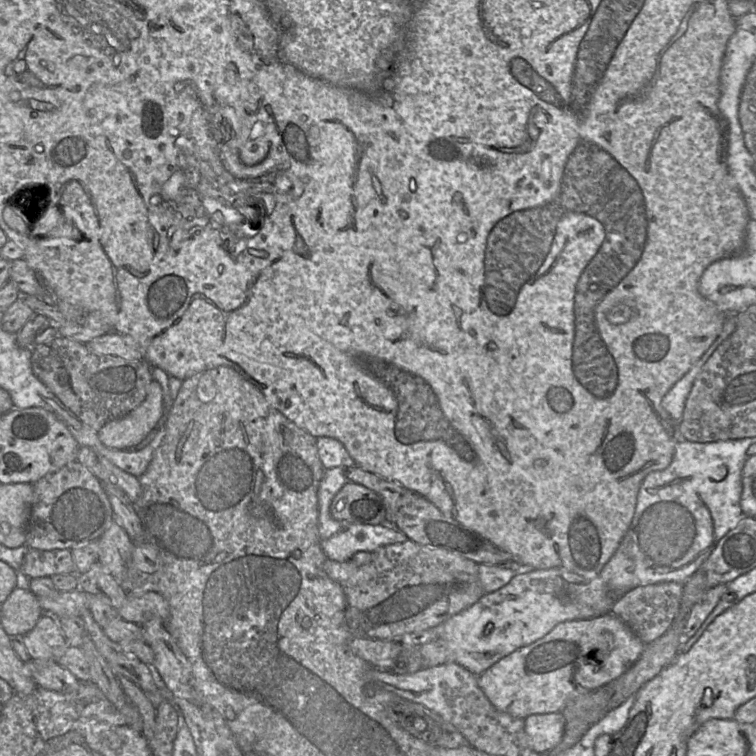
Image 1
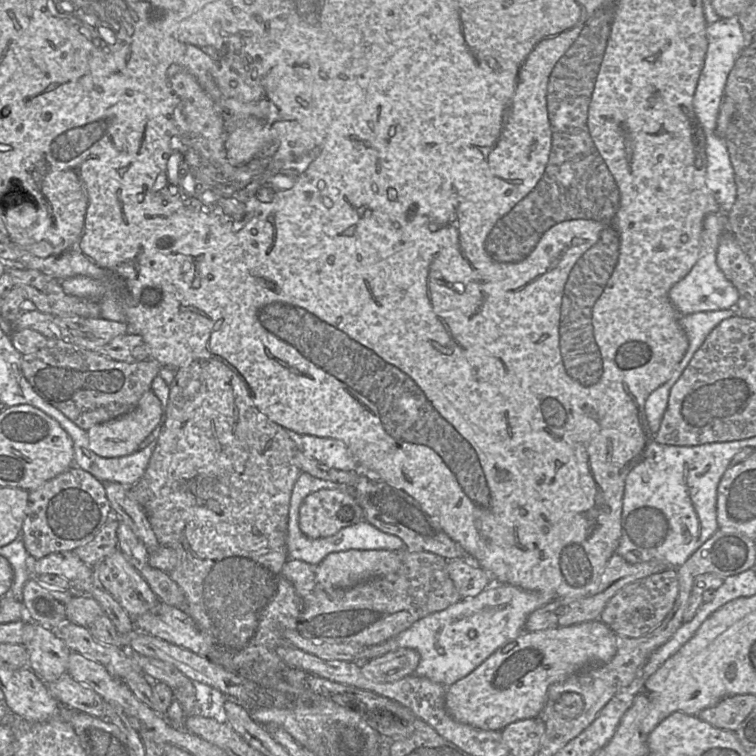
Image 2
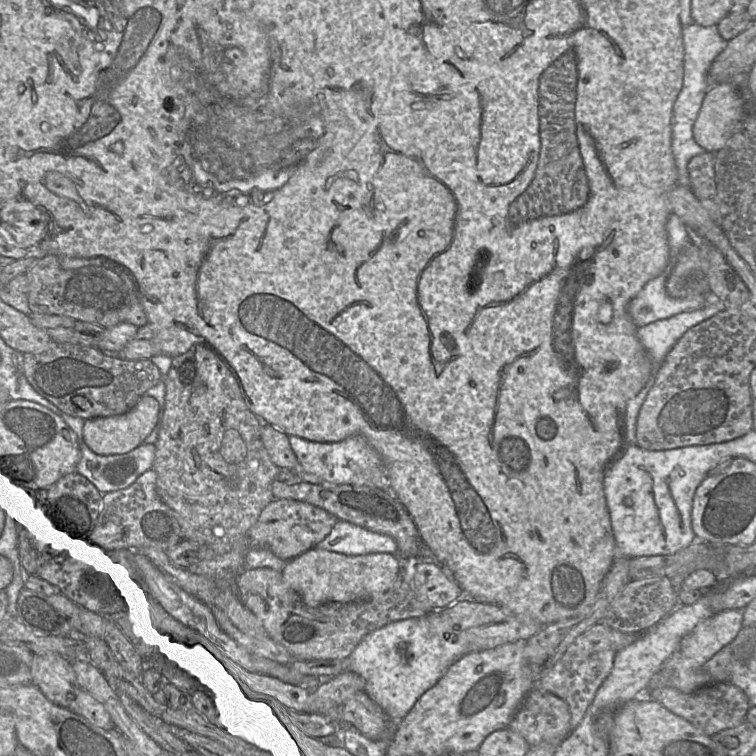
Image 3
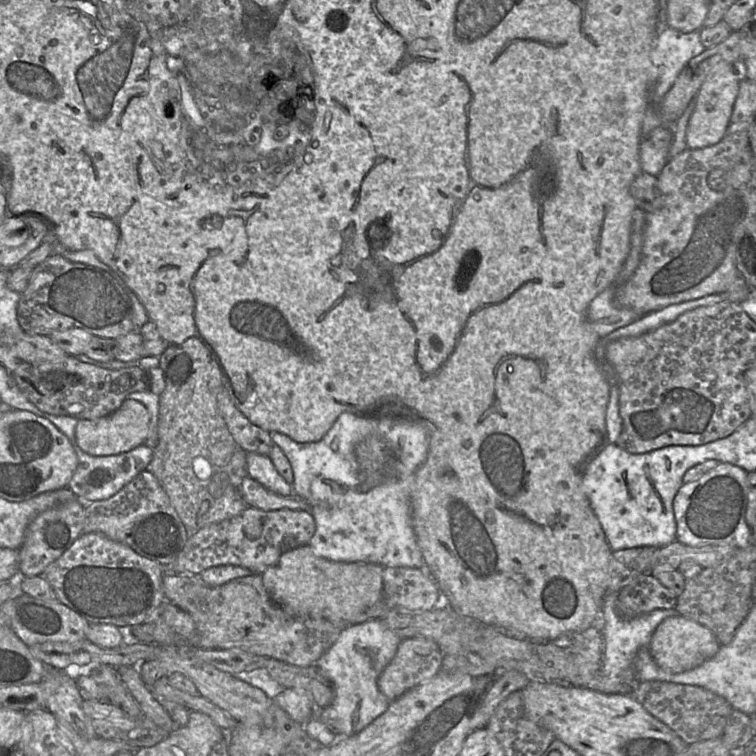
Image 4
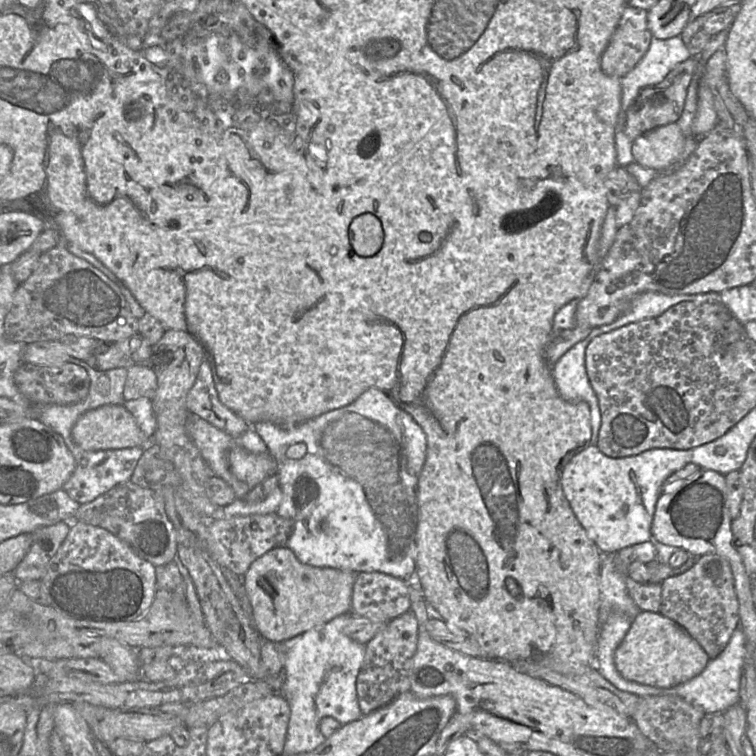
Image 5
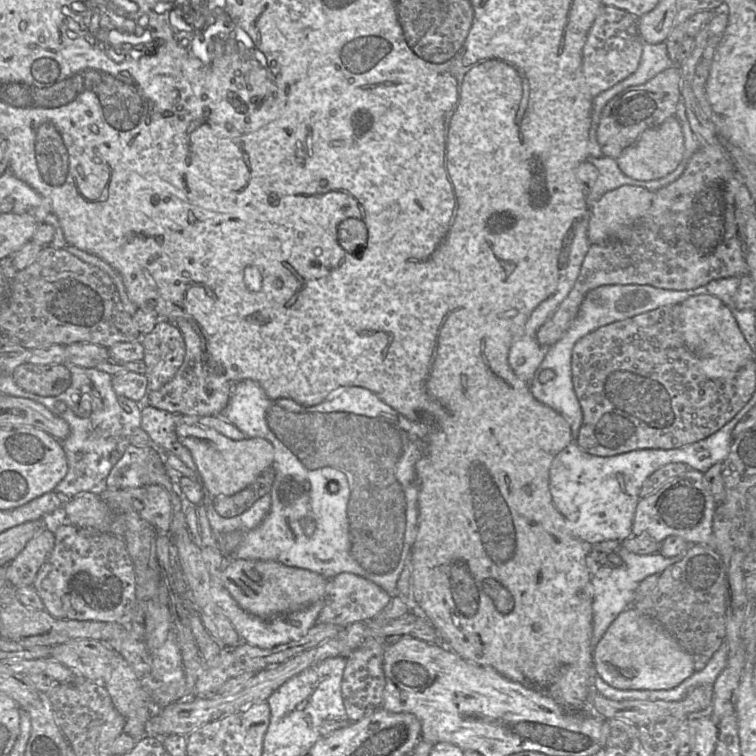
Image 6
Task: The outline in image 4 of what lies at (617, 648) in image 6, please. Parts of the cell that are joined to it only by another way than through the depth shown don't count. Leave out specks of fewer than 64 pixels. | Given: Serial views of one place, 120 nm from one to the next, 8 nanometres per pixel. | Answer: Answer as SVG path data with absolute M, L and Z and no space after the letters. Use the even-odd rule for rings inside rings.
M676 615L665 618L657 626L646 648L658 667L670 673L681 673L693 669L715 656L720 646L710 629Z

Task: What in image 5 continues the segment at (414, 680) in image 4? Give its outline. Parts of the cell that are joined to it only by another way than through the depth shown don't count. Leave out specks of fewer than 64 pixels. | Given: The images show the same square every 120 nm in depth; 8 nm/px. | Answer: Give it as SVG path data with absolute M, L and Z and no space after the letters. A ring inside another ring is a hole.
M408 611L385 623L384 627L365 644L365 657L356 679L356 691L363 716L388 705L403 692L409 691L410 660L417 650L419 623Z

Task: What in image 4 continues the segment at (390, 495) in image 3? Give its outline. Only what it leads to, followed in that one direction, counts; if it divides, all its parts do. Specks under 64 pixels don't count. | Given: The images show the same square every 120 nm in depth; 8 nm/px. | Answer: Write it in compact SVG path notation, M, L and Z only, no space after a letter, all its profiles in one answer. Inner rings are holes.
M246 477L242 481L241 493L248 507L266 511L283 508L310 511L310 504L300 496L277 494L250 477Z

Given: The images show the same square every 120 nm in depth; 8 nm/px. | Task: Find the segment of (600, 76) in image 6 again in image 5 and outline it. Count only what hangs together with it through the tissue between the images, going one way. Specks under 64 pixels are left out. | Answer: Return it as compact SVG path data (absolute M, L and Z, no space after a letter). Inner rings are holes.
M625 7L615 31L601 56L601 69L605 74L624 77L644 56L653 37L647 25L647 14L648 11L641 8Z

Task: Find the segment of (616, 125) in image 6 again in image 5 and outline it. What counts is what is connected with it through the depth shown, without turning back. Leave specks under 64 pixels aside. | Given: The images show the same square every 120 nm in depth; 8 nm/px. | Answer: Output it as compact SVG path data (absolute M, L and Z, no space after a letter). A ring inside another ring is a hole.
M690 56L677 64L661 82L641 89L626 110L623 128L625 135L631 141L634 141L638 136L649 130L676 122L682 113L689 84L697 69L700 69L700 77L702 77L705 64L698 61L698 56Z

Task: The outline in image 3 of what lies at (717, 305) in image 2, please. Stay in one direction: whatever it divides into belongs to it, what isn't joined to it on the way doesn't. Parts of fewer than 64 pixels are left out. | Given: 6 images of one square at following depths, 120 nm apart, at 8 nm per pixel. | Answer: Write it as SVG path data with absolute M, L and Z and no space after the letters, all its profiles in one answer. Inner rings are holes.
M663 272L649 280L629 302L629 315L638 327L683 311L702 308L719 299L712 293L686 298L671 297L665 288L666 277L667 272Z

